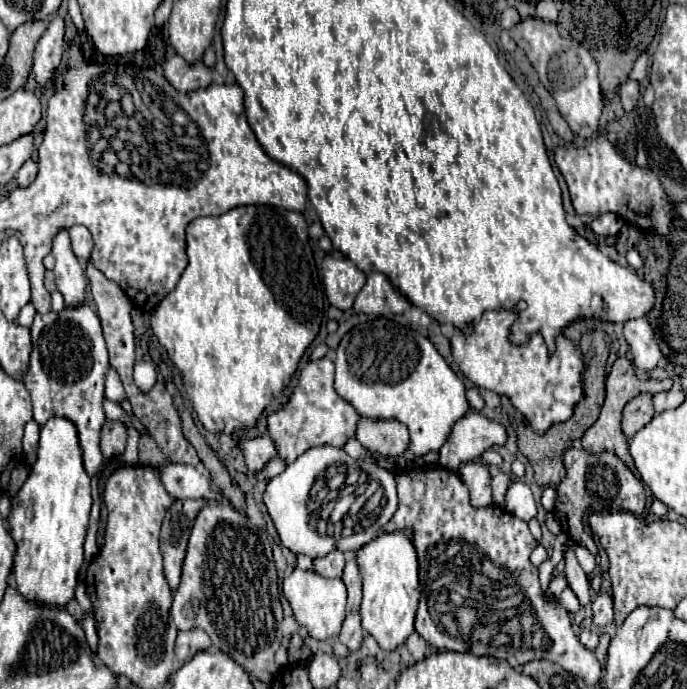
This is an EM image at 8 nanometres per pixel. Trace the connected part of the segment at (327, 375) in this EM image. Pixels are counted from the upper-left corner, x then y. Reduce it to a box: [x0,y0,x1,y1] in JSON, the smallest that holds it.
[266,358,362,464]

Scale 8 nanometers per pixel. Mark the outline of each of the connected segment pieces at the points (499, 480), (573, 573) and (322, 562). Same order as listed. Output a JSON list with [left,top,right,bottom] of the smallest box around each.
[[492,470,512,506],[564,550,590,606],[314,550,344,578]]

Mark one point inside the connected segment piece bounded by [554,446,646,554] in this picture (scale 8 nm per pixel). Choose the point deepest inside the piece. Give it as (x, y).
(594, 482)

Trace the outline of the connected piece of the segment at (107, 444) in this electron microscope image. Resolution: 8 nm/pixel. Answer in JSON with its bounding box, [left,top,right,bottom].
[100,422,126,460]

